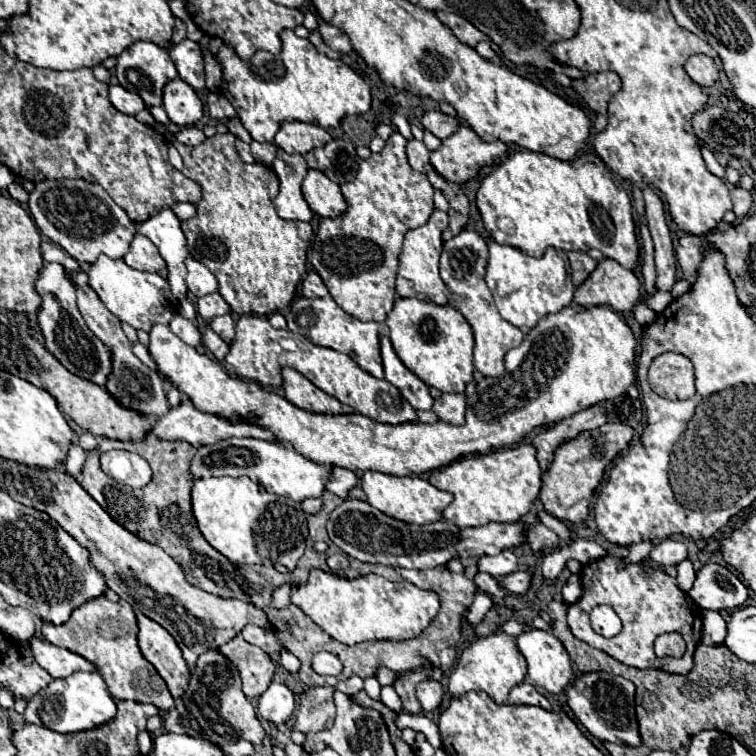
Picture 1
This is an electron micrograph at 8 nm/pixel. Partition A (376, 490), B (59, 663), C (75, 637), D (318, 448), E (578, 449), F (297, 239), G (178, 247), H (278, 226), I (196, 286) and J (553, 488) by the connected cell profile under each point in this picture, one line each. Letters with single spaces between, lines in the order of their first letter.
A
B
C
D
E J
F H
G
I

